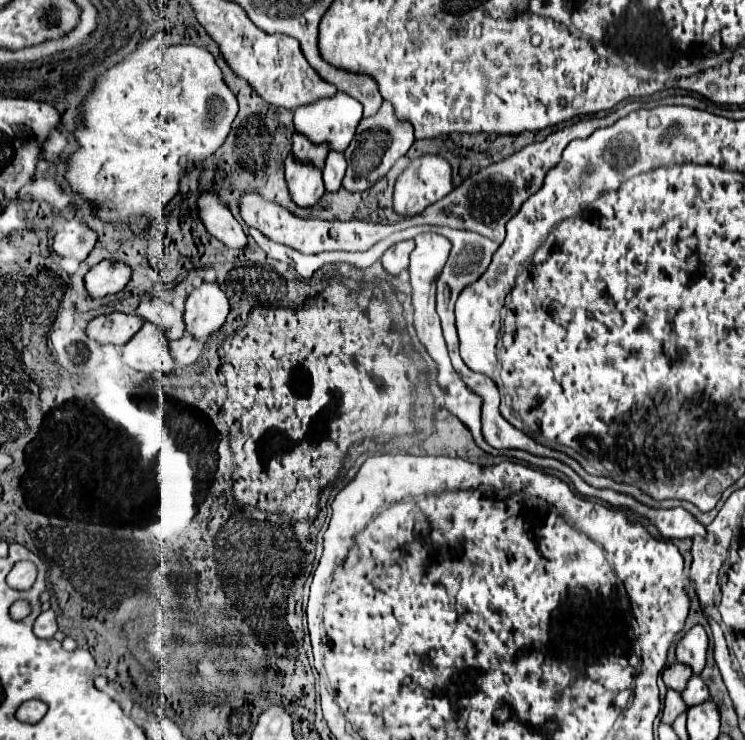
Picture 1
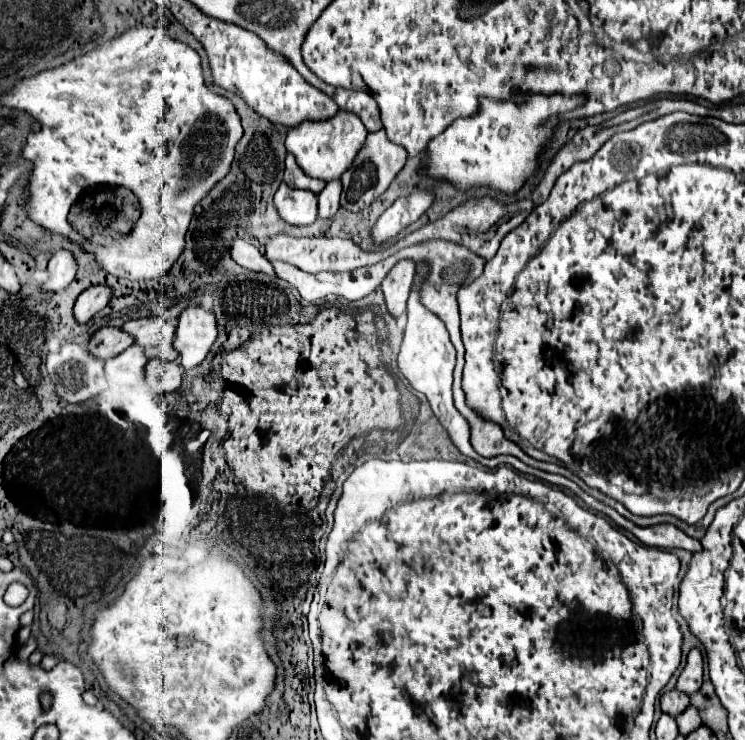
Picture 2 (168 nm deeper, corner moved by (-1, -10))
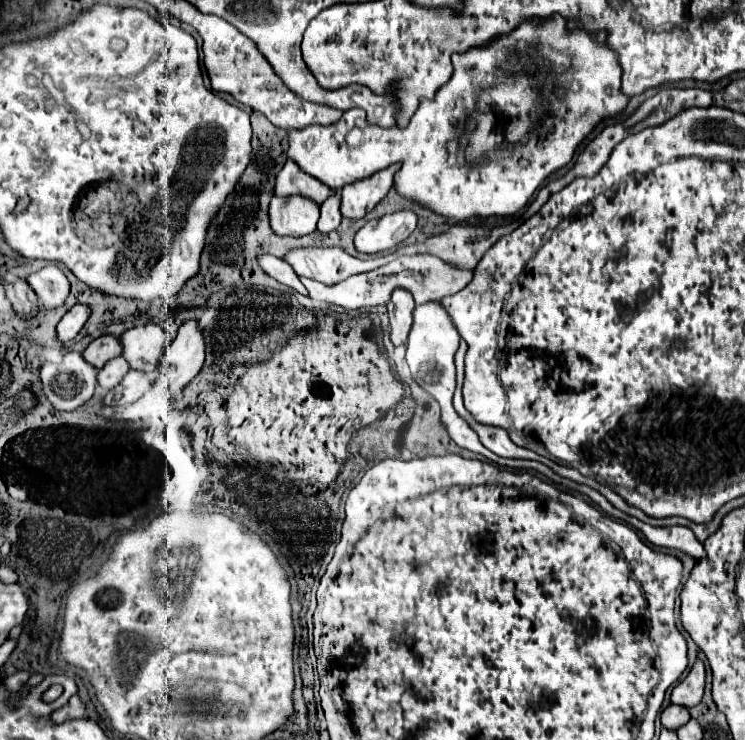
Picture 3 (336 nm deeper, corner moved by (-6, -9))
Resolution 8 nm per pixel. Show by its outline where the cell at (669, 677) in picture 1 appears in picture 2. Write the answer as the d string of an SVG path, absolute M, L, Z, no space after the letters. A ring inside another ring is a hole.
M672 690L672 692L666 692L662 698L660 698L660 708L664 714L676 718L678 714L682 714L690 704L690 698L678 690Z

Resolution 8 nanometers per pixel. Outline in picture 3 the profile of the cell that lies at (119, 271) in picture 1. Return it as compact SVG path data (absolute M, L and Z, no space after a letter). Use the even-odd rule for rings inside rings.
M77 303L75 307L71 307L69 313L57 325L57 337L59 337L59 341L73 339L83 329L83 325L87 323L89 317L91 317L91 307L89 305Z

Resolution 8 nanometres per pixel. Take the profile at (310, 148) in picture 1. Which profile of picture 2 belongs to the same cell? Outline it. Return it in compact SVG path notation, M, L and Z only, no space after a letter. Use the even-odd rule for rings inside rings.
M288 154L286 156L286 170L284 170L284 184L288 184L290 188L304 188L304 190L310 190L314 194L322 192L322 188L326 186L322 180L316 180L316 178L310 178L302 172L302 168L296 164L294 156Z

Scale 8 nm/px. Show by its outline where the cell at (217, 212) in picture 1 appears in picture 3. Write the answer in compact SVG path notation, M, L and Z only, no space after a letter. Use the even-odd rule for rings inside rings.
M259 255L259 257L257 257L257 263L259 263L259 267L261 267L269 277L273 277L273 279L277 279L279 283L289 285L291 289L295 289L295 291L307 295L305 287L301 285L299 277L295 275L295 271L291 269L291 265L289 265L287 261L283 261L283 259L279 259L279 257L273 257L273 255Z

